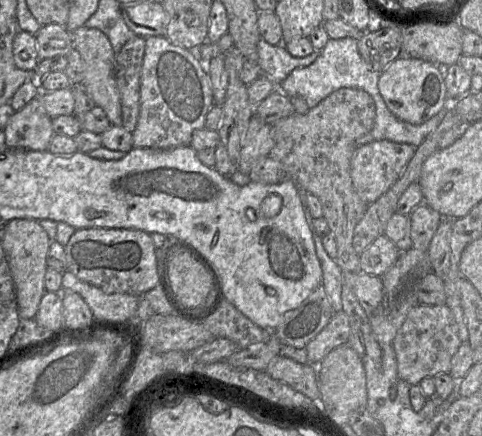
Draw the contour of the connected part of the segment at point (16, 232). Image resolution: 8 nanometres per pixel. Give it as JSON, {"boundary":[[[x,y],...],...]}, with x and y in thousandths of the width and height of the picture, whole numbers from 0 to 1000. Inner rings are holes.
{"boundary":[[[29,502],[12,514],[12,534],[2,560],[15,587],[33,667],[41,732],[71,732],[95,670],[93,628],[106,550],[75,505]]]}

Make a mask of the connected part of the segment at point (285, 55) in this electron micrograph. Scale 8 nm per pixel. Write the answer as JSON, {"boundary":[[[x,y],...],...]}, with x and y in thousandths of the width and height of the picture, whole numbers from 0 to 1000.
{"boundary":[[[541,87],[535,96],[535,147],[548,170],[575,195],[585,188],[610,158],[647,147],[664,117],[618,133],[606,128],[587,101],[562,103]]]}

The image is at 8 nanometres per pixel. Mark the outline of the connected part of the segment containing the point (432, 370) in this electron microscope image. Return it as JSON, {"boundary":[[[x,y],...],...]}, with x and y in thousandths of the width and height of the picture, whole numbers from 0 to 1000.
{"boundary":[[[923,697],[863,700],[846,713],[811,787],[822,817],[824,858],[849,883],[865,883],[878,867],[929,856],[936,821],[954,789],[948,743]]]}

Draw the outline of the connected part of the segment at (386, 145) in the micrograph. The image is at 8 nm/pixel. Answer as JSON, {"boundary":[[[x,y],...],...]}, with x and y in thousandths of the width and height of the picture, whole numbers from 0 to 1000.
{"boundary":[[[807,321],[774,323],[739,339],[726,372],[726,401],[732,429],[747,456],[761,470],[780,461],[836,399],[855,365],[863,337]]]}

